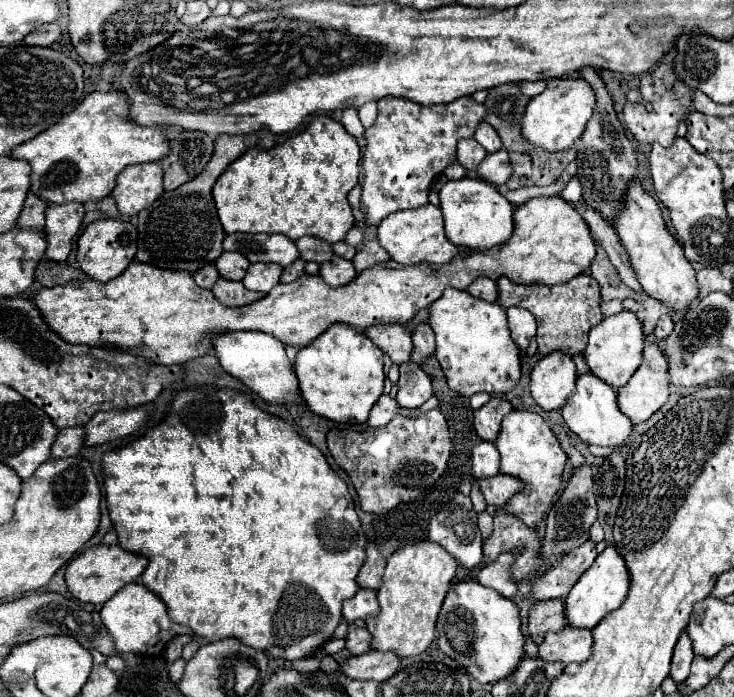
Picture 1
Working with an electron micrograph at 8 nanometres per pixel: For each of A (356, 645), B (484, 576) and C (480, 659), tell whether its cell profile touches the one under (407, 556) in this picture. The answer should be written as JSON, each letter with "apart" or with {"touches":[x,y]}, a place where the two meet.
{"A":{"touches":[372,636]},"B":"apart","C":{"touches":[440,610]}}

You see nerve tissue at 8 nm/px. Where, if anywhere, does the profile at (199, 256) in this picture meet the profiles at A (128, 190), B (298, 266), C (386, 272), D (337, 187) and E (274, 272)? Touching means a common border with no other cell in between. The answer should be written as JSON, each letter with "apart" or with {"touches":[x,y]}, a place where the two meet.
{"A":{"touches":[152,203]},"B":"apart","C":{"touches":[162,267]},"D":{"touches":[222,173]},"E":"apart"}

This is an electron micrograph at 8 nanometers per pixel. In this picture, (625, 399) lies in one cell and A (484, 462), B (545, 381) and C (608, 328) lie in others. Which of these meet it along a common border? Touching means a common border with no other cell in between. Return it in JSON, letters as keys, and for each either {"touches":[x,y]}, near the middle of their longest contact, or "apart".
{"A":"apart","B":"apart","C":{"touches":[636,368]}}

